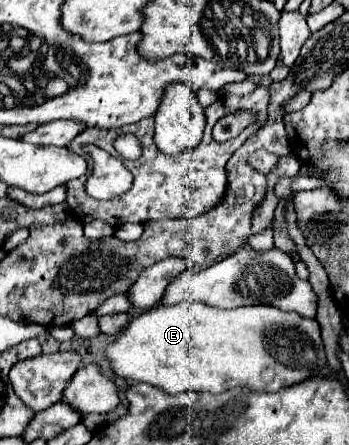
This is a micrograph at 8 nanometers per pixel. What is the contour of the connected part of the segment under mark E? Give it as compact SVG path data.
M179 302L175 306L157 306L139 314L137 318L131 318L119 338L105 348L105 358L111 366L111 374L125 380L151 384L167 394L189 390L221 394L223 390L235 386L249 386L259 392L277 392L283 386L319 376L319 368L325 364L317 320L303 318L297 312L283 312L275 306L243 306L221 310L189 302Z

